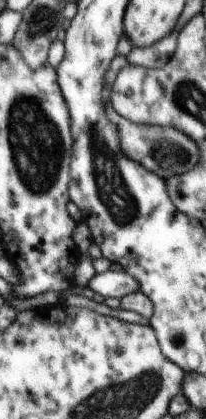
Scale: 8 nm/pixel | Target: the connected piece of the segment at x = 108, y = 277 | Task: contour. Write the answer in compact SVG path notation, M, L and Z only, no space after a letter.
M113 269L96 273L95 277L89 281L88 288L93 293L99 293L101 297L118 297L119 299L141 291L139 281L135 277L131 277L125 270L113 271Z

